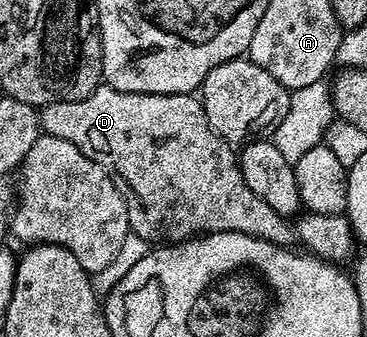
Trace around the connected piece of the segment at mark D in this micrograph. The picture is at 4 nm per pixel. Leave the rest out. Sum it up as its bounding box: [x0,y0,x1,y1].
[39,84,294,246]

